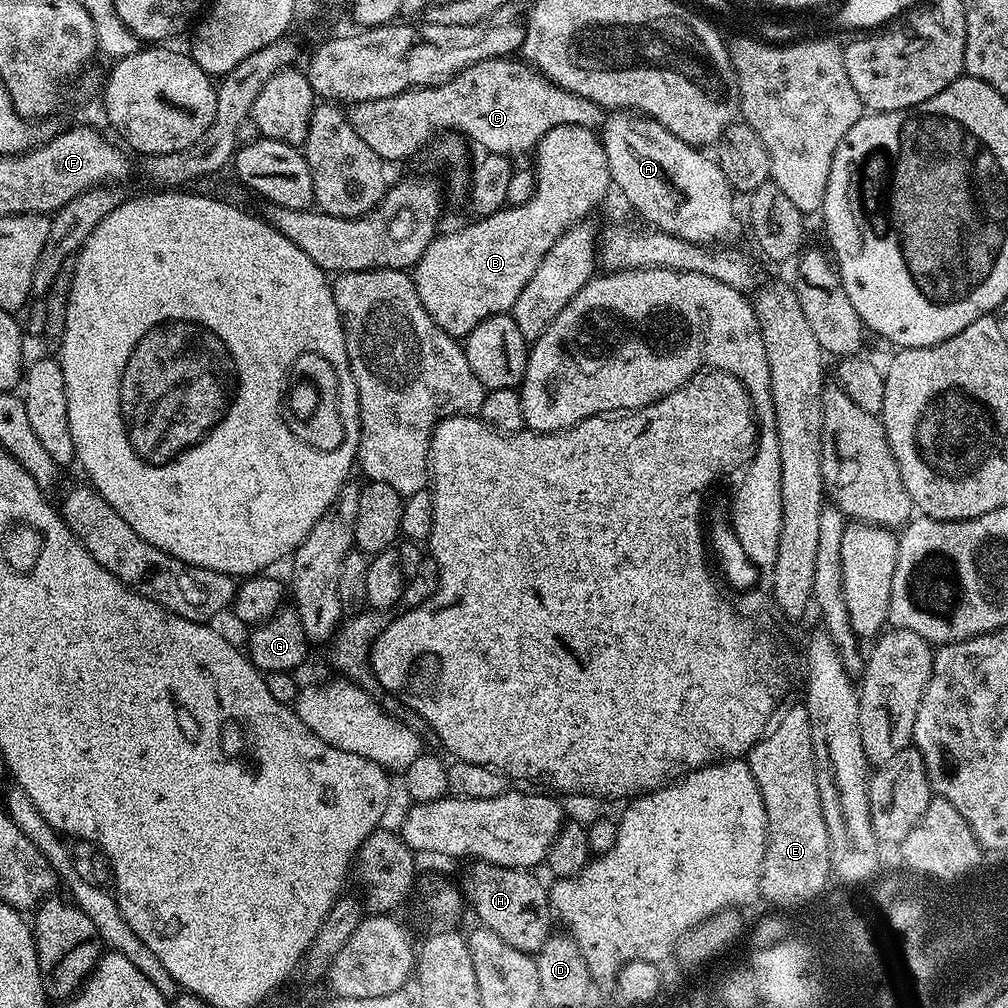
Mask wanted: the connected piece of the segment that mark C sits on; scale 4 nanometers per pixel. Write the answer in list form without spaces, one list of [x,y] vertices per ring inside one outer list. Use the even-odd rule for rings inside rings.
[[[520,58],[483,60],[462,70],[445,84],[433,88],[409,87],[408,91],[400,92],[397,96],[353,103],[351,109],[352,112],[347,113],[347,118],[354,130],[358,130],[358,138],[362,138],[362,142],[366,142],[366,146],[370,146],[370,150],[374,150],[374,154],[378,154],[385,162],[404,160],[407,156],[414,155],[428,139],[431,141],[447,132],[459,134],[473,145],[481,144],[484,152],[497,152],[509,158],[516,158],[519,152],[531,153],[536,143],[558,126],[582,126],[596,130],[606,119],[605,109],[600,108],[598,102],[582,98],[550,82],[550,78],[542,75],[539,68],[533,68]]]

